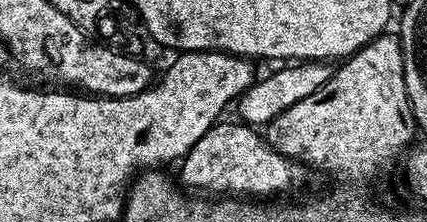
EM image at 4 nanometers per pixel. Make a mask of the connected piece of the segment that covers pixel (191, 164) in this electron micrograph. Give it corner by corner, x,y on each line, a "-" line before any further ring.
238,120
226,121
215,122
214,127
204,132
204,136
200,136
200,140
196,140
196,144
192,144
185,158
181,159
183,187
191,186
186,188
206,196
245,196
250,200
270,200
273,199
270,198
273,194
286,194
301,184
304,170
299,163
273,150
269,142
253,125
243,124

